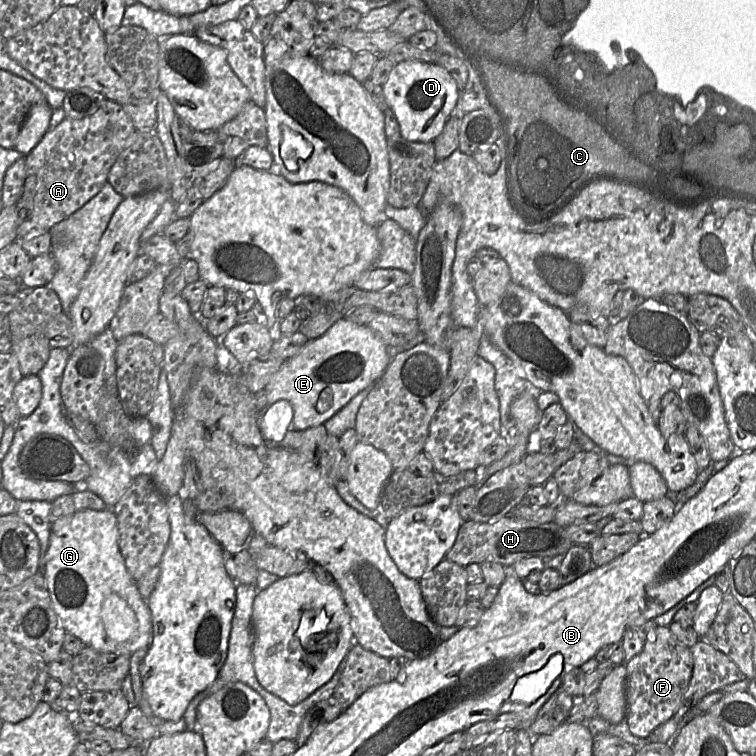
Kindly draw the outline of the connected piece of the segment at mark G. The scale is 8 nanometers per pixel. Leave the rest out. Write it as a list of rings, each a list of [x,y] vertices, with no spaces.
[[[75,508],[72,514],[57,518],[52,523],[43,572],[53,609],[66,633],[74,635],[95,650],[132,655],[150,646],[152,619],[147,601],[141,597],[137,583],[126,568],[118,538],[117,519],[112,508]]]

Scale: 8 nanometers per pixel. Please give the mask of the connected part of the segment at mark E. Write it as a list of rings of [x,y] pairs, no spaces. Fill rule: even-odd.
[[[341,318],[321,337],[310,340],[298,354],[285,360],[264,388],[266,406],[281,400],[291,404],[293,421],[283,430],[304,431],[323,425],[352,398],[379,380],[390,362],[389,348],[367,325]]]

